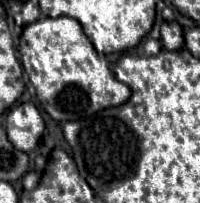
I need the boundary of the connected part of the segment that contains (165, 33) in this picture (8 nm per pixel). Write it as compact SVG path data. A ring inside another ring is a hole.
M164 21L162 27L162 45L164 49L182 49L184 47L184 37L182 37L182 27L176 21Z

